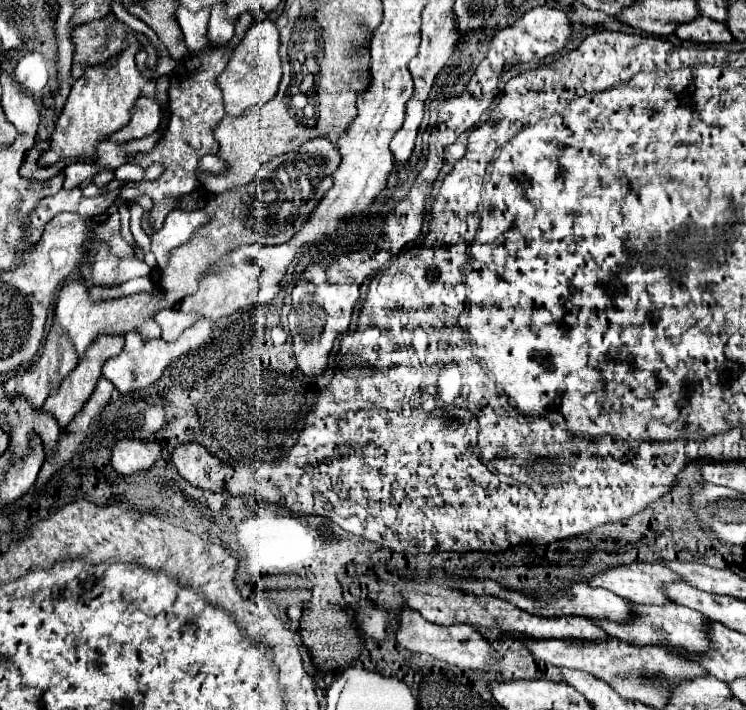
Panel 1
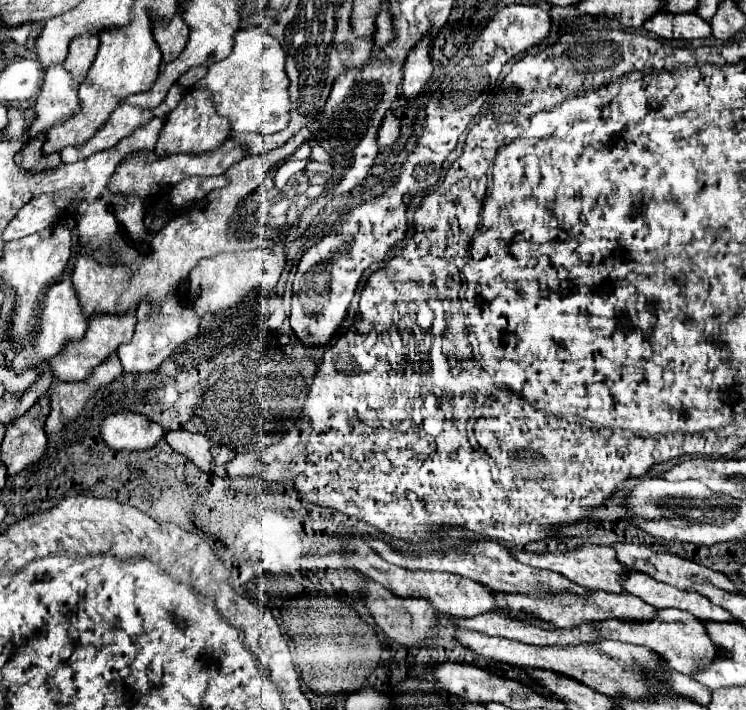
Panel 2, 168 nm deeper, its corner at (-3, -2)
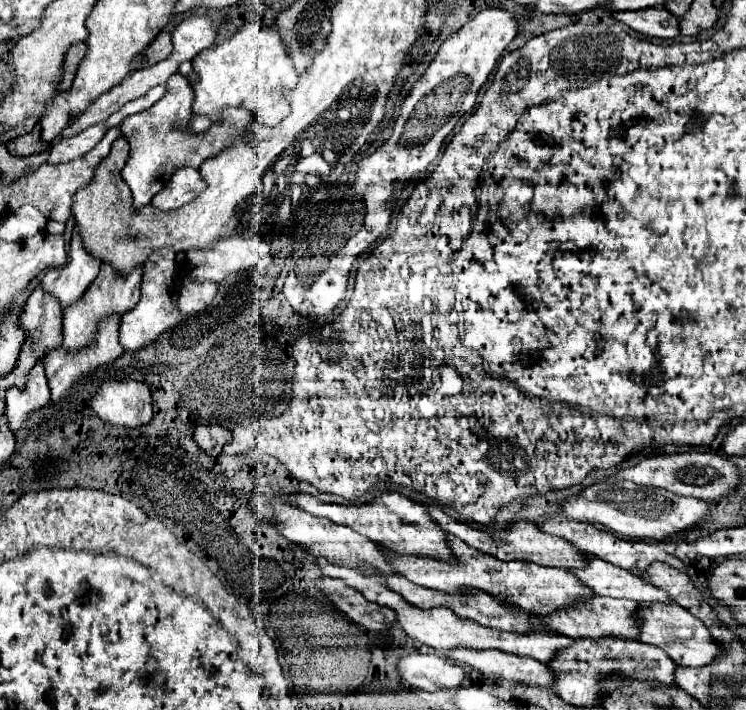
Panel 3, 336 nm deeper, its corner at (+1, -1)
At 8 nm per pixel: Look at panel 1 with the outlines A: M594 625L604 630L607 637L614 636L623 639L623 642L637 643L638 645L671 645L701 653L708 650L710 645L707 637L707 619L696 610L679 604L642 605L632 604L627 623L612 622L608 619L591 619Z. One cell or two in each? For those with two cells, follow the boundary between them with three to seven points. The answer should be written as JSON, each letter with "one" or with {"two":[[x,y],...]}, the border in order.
{"A":"one"}

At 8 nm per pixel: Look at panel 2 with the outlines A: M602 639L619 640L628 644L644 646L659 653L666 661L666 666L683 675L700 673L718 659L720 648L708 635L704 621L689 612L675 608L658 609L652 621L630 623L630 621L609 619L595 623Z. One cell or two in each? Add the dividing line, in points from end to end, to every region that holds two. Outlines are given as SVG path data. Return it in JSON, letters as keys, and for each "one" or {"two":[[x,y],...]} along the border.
{"A":"one"}

